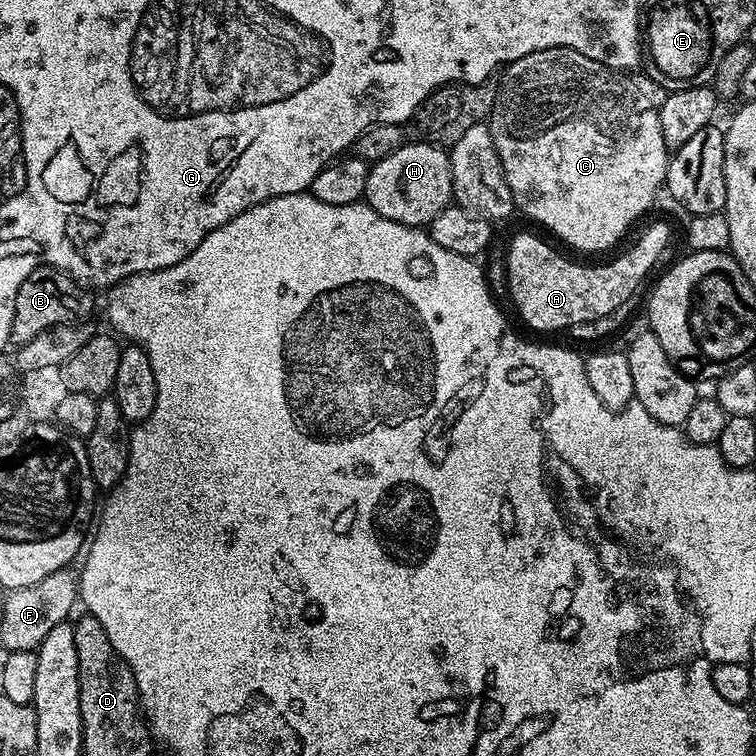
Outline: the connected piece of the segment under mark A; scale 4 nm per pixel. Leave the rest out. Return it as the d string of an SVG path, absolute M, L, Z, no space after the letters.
M656 220L621 256L614 257L609 264L592 265L567 260L534 233L520 232L509 242L508 257L504 260L512 304L517 314L536 332L563 333L575 324L602 318L637 295L640 283L667 250L671 236L667 222Z

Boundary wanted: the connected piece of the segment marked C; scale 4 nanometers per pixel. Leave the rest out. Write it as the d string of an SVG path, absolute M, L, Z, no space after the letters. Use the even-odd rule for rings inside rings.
M547 48L512 59L499 73L494 106L486 121L515 207L580 252L614 247L627 234L632 220L655 202L668 178L670 149L662 138L658 111L632 97L632 84L612 76L615 69L569 48Z

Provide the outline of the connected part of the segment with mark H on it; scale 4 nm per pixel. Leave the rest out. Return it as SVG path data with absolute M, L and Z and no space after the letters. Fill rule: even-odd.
M406 142L390 158L382 158L368 169L363 199L382 218L411 228L431 225L442 210L453 203L452 175L448 152L439 144Z

